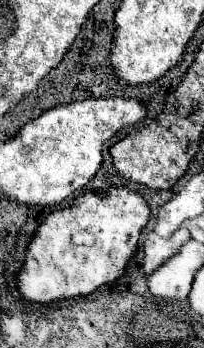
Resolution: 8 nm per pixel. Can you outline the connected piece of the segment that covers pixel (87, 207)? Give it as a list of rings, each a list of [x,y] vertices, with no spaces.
[[[111,187],[107,193],[87,191],[71,207],[53,211],[39,225],[29,243],[25,265],[19,273],[19,291],[37,303],[89,295],[105,283],[117,281],[133,255],[139,235],[149,221],[147,201],[129,187]]]

